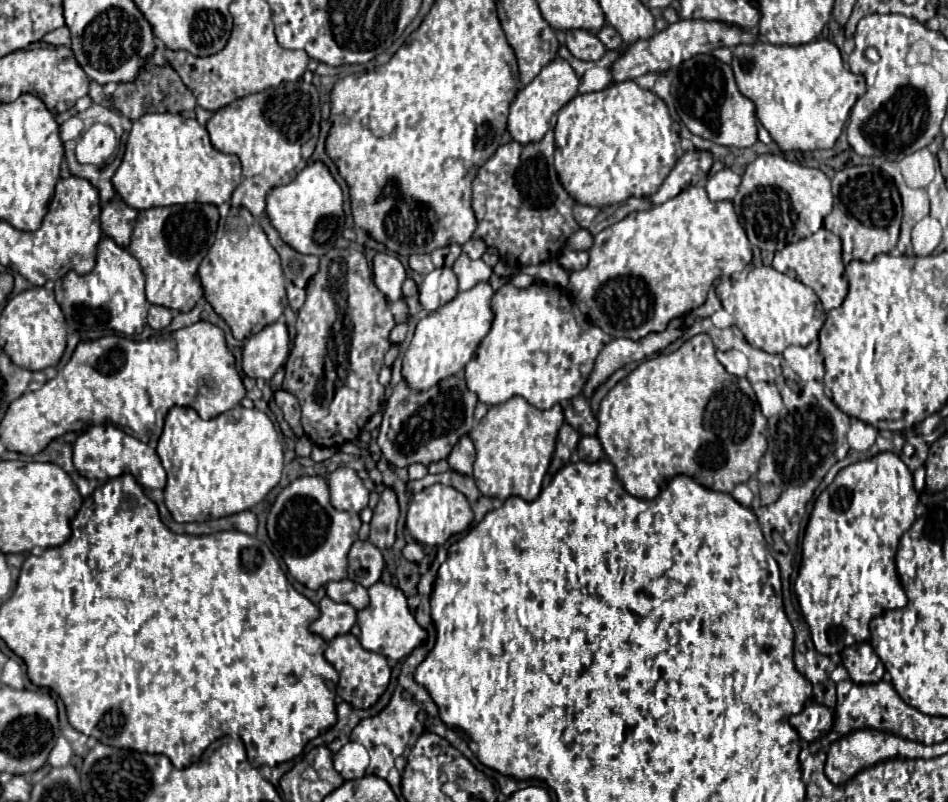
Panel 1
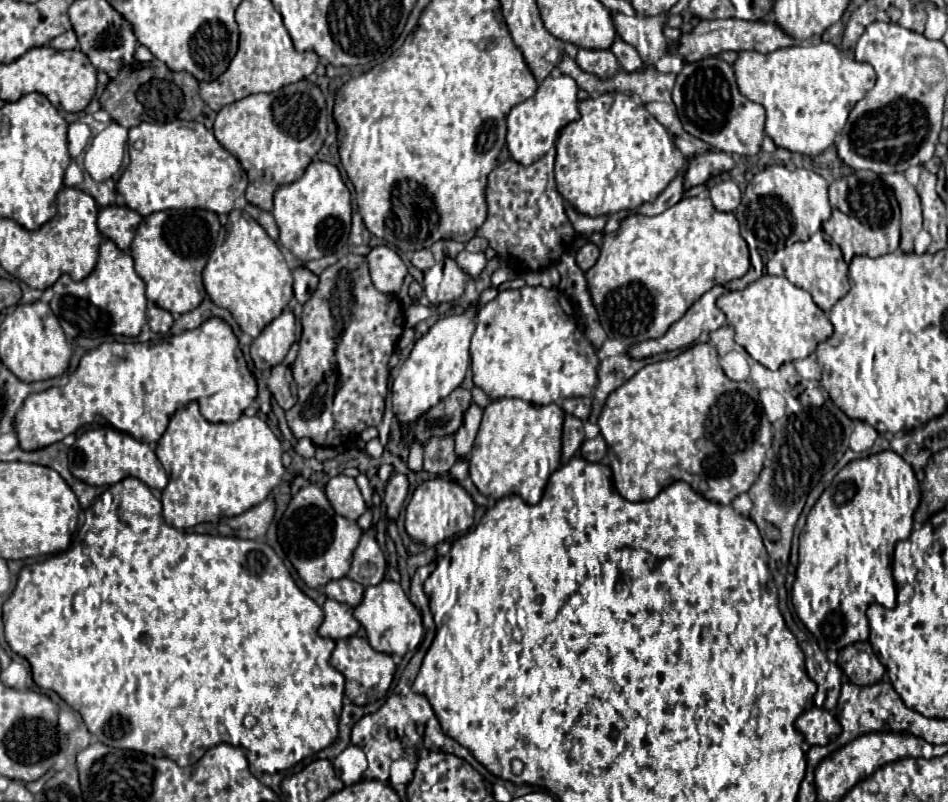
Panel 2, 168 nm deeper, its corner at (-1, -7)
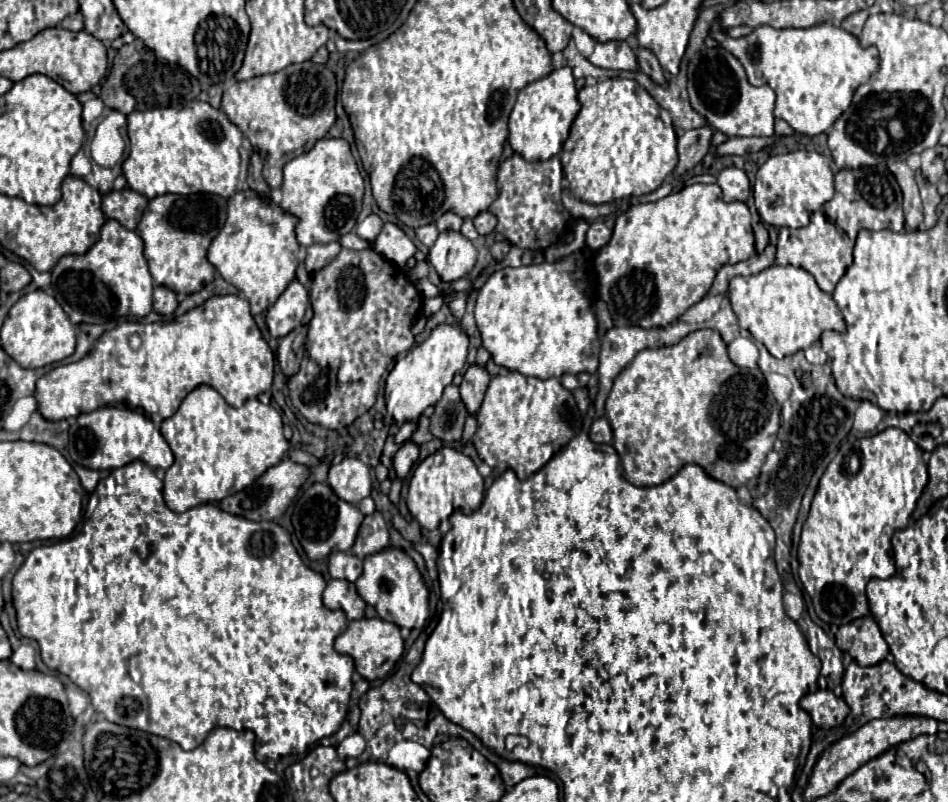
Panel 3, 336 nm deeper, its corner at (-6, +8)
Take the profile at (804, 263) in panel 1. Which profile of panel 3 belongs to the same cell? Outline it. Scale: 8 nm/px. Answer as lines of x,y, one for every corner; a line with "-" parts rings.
816,211
816,213
812,213
812,221
806,227
780,229
776,263
806,269
808,273
814,275
818,287
824,293
832,293
836,283
842,279
842,275
846,273
846,269
852,263
852,247
854,247
854,243
842,231
838,231
832,221
828,221
824,211

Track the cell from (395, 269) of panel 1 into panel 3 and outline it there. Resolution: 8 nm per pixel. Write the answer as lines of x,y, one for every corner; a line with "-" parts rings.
386,223
374,241
374,251
402,267
416,253
416,245
396,223

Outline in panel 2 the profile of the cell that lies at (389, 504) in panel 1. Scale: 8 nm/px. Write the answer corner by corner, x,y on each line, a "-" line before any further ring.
393,474
387,482
385,488
385,496
383,502
387,506
387,520
397,520
399,518
399,510
405,504
407,498
407,476
405,474

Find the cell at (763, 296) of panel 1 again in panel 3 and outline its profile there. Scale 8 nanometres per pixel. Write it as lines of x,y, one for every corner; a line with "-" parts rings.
772,265
752,277
734,277
730,281
728,295
740,327
750,331
752,337
776,359
808,349
826,329
838,333
846,331
846,321
834,299
816,285
814,277
806,269
800,267

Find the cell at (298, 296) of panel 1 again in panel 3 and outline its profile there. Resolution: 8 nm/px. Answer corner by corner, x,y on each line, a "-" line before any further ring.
328,243
328,245
310,245
306,251
306,269
308,273
314,273
318,269
322,269
324,265
328,265
338,253
340,253
340,243

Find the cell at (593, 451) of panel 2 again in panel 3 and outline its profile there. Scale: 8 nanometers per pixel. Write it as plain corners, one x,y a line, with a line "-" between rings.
600,417
590,427
590,439
594,443
612,443
612,427
606,417

